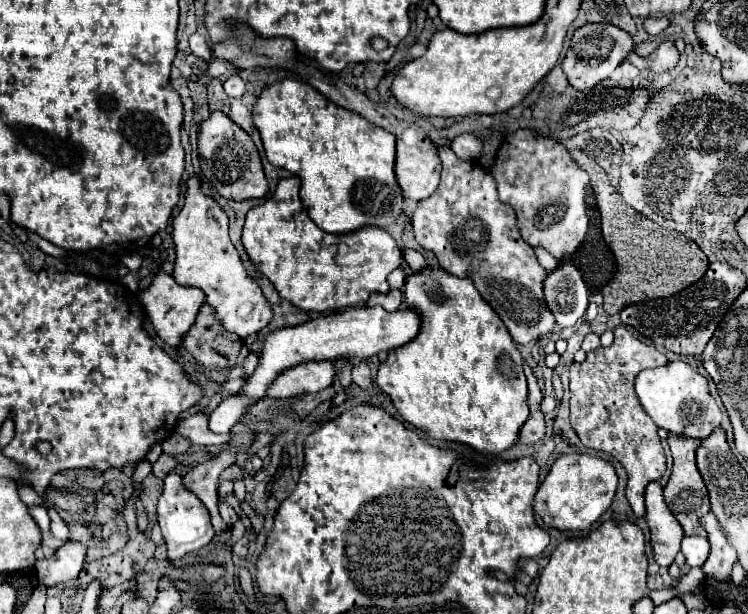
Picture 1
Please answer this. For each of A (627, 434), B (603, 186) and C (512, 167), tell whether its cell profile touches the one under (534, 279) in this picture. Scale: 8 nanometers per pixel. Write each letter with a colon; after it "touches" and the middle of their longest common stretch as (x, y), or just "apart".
A: apart
B: apart
C: touches (511, 207)

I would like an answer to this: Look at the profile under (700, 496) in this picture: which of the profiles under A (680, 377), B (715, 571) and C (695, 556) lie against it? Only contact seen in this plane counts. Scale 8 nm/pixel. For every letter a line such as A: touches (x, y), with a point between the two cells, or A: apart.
A: touches (686, 435)
B: touches (702, 525)
C: touches (695, 535)

